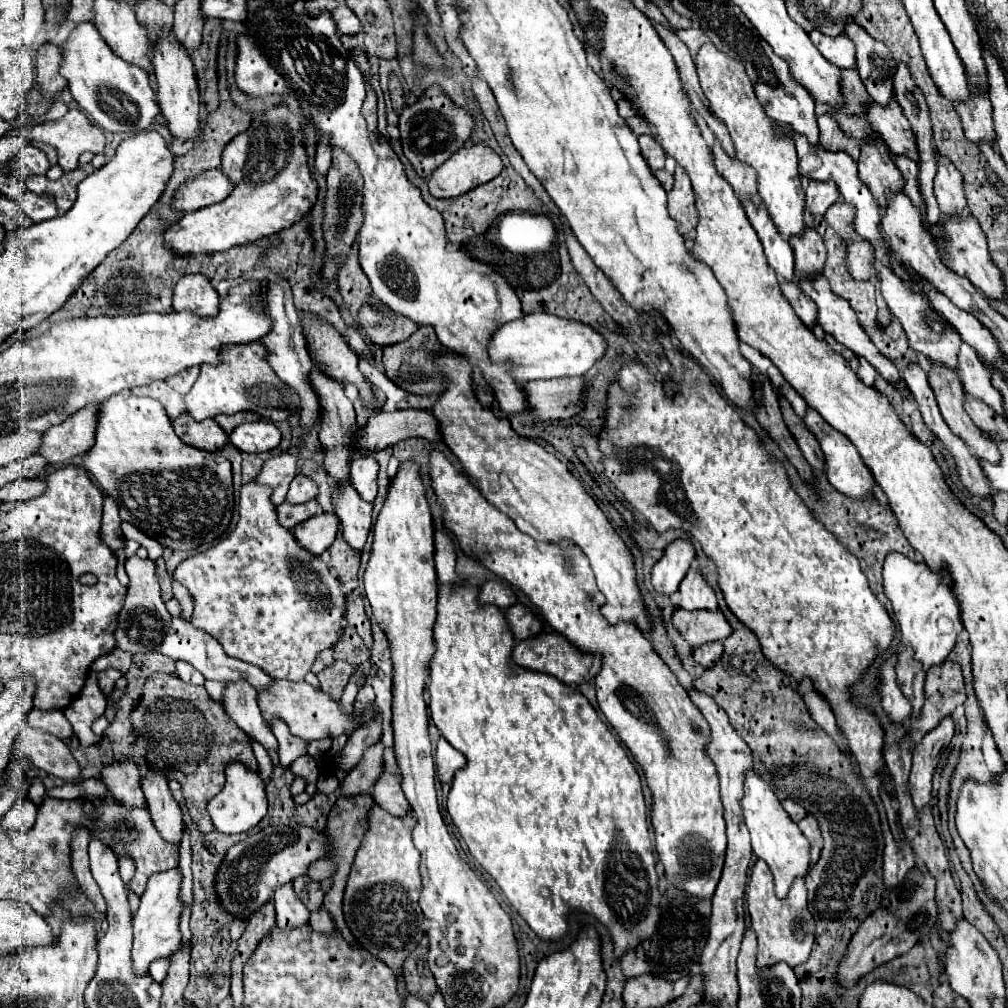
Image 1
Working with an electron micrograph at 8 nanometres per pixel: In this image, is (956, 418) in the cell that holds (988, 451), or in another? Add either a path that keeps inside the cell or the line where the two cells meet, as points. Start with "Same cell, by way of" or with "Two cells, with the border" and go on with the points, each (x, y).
Same cell, by way of (977, 444)

